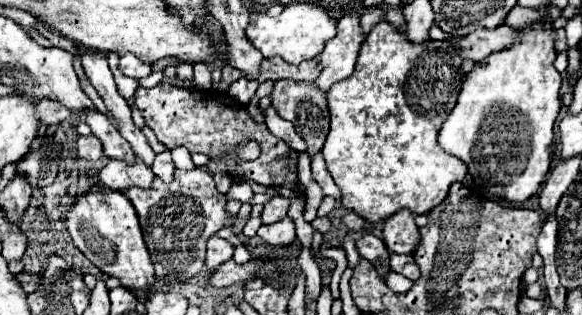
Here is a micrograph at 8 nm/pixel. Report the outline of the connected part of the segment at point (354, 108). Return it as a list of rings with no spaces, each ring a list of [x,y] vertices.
[[[379,21],[371,29],[361,45],[353,75],[335,83],[327,93],[331,127],[321,153],[327,171],[343,193],[343,207],[359,213],[369,223],[379,223],[403,207],[413,213],[429,213],[447,197],[451,183],[465,177],[467,165],[459,157],[445,153],[437,143],[437,133],[457,105],[465,79],[461,63],[461,51],[447,41],[427,39],[413,43],[389,21]]]

